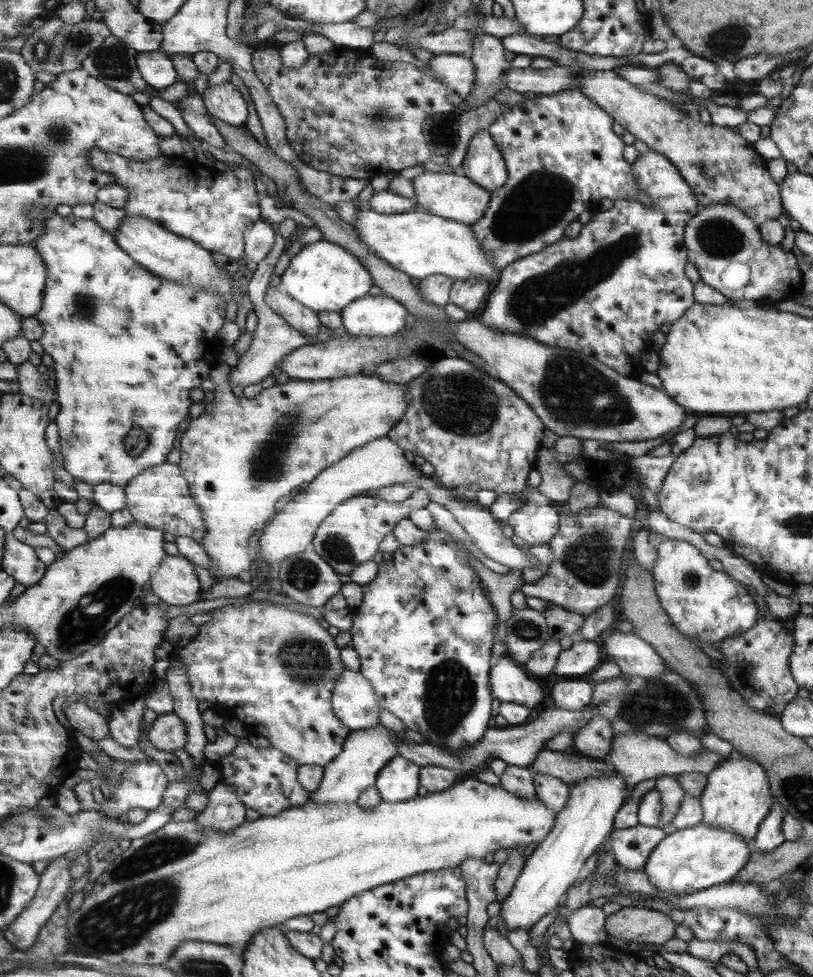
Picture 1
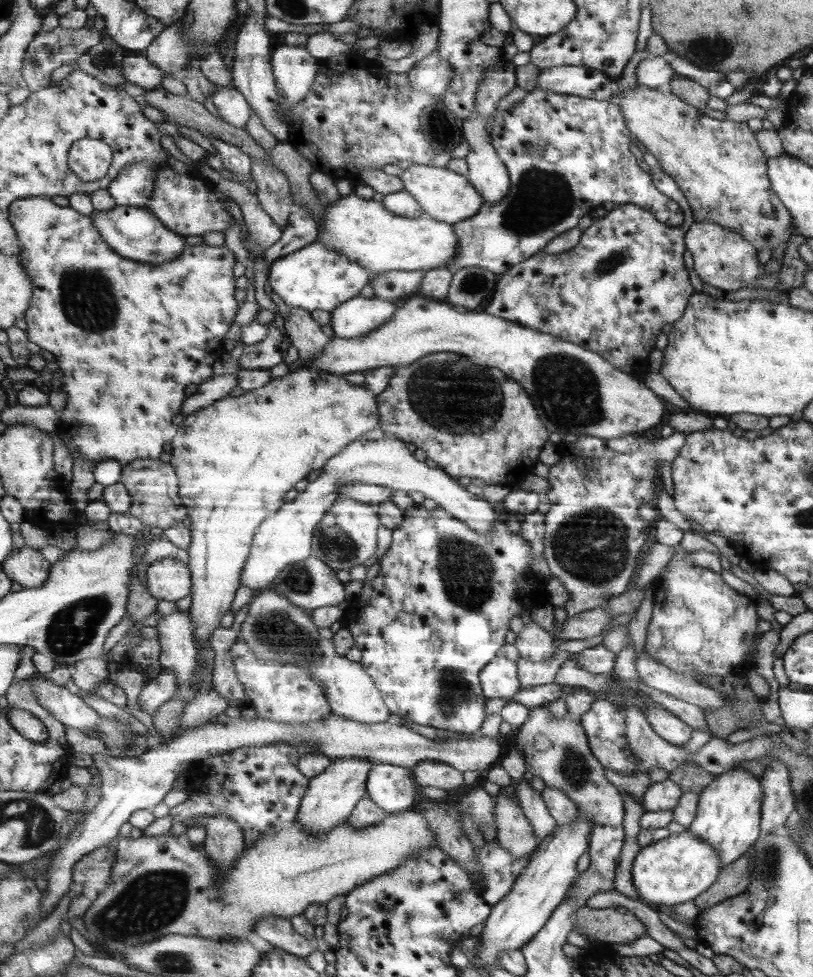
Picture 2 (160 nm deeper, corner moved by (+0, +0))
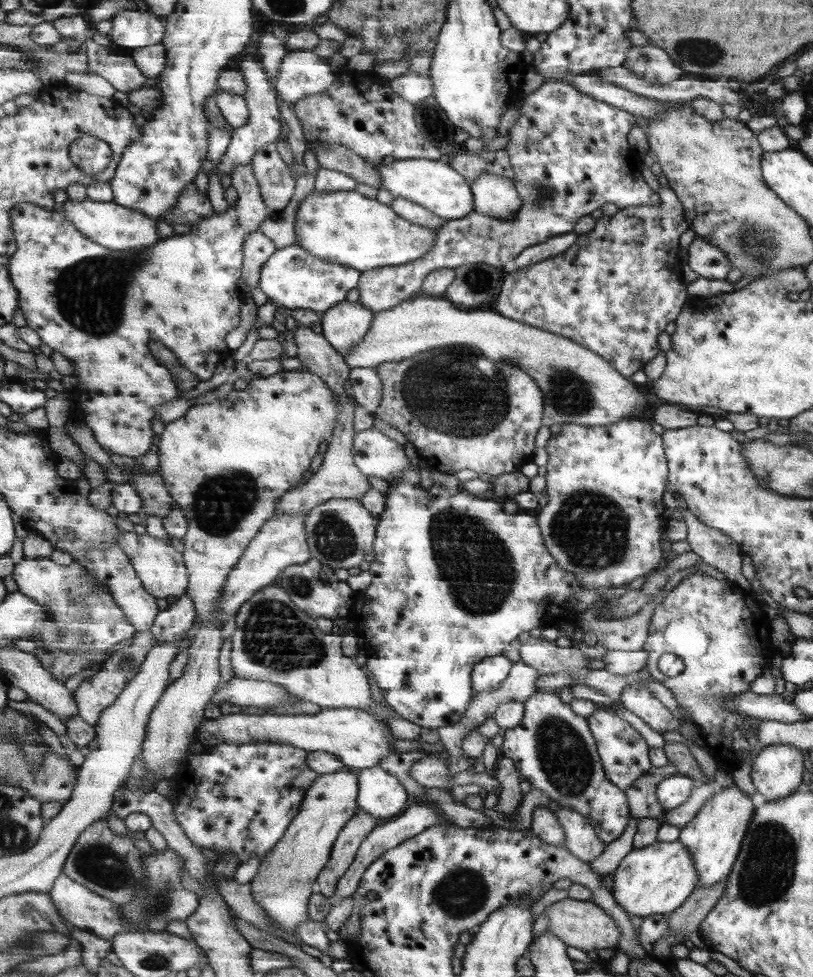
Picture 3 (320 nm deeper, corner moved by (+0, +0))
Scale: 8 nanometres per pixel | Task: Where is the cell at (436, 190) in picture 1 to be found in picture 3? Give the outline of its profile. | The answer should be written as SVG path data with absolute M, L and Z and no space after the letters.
M446 159L394 160L390 164L379 163L374 167L383 181L383 189L393 195L394 199L403 198L420 204L447 221L465 218L474 211L472 186L467 182L467 178L455 168L451 168Z

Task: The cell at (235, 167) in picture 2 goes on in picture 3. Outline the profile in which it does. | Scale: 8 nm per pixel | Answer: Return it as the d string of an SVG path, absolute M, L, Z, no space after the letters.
M238 166L231 178L231 186L239 194L233 206L191 226L188 234L159 239L158 244L146 249L111 250L97 244L71 224L57 208L47 209L22 202L12 212L19 248L9 258L9 264L13 284L19 291L20 310L28 326L37 330L44 343L74 366L73 373L78 380L71 397L74 414L93 430L108 454L113 452L136 459L147 454L154 446L151 420L157 416L157 407L172 401L179 391L171 371L159 366L151 356L151 340L159 340L173 348L180 361L203 382L211 380L219 362L231 354L226 340L241 325L246 298L237 286L243 274L245 241L270 217L253 166Z

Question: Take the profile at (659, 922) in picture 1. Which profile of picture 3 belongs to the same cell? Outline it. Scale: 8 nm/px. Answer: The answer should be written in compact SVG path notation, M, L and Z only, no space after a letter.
M566 898L555 904L550 904L544 914L548 918L548 927L555 936L558 936L567 946L579 948L583 952L599 948L615 949L618 943L619 931L615 923L607 913L603 912L598 905L589 901L573 900Z

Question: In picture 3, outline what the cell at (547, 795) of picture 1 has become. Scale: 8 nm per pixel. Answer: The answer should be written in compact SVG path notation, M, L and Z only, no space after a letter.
M555 805L554 813L566 830L565 846L579 860L589 863L604 851L606 844L597 836L596 828L586 818L561 805Z

